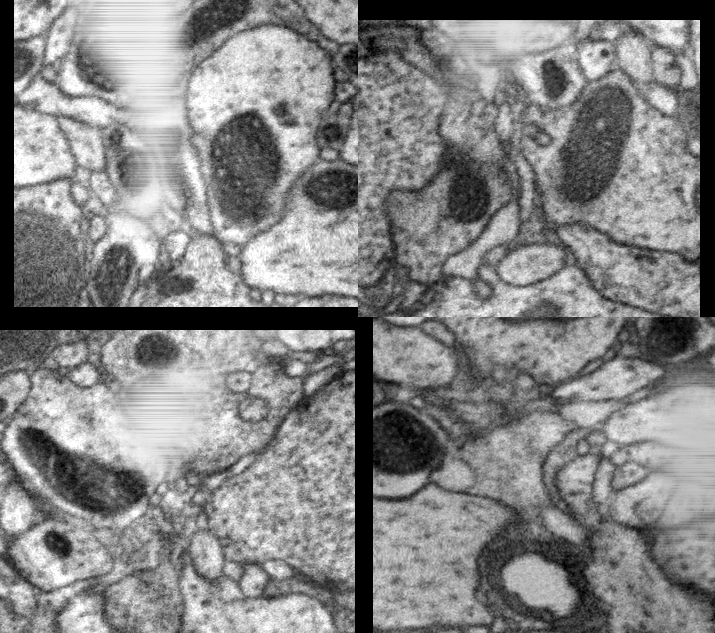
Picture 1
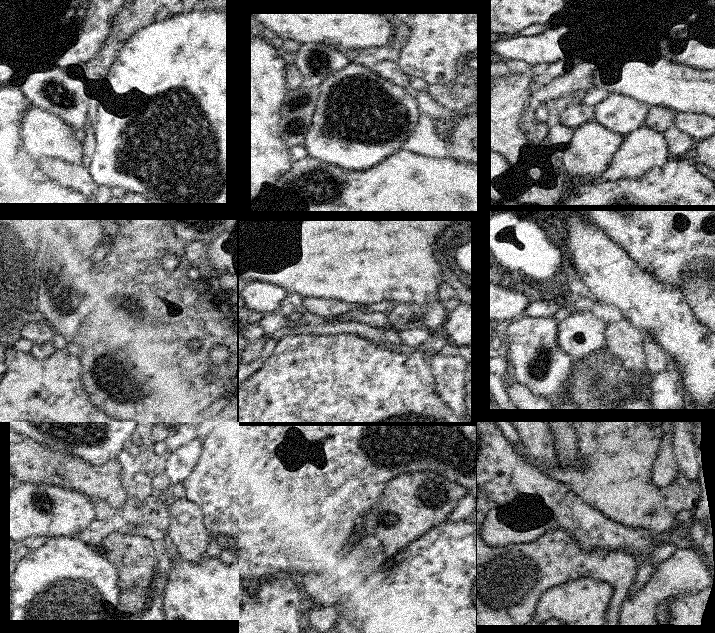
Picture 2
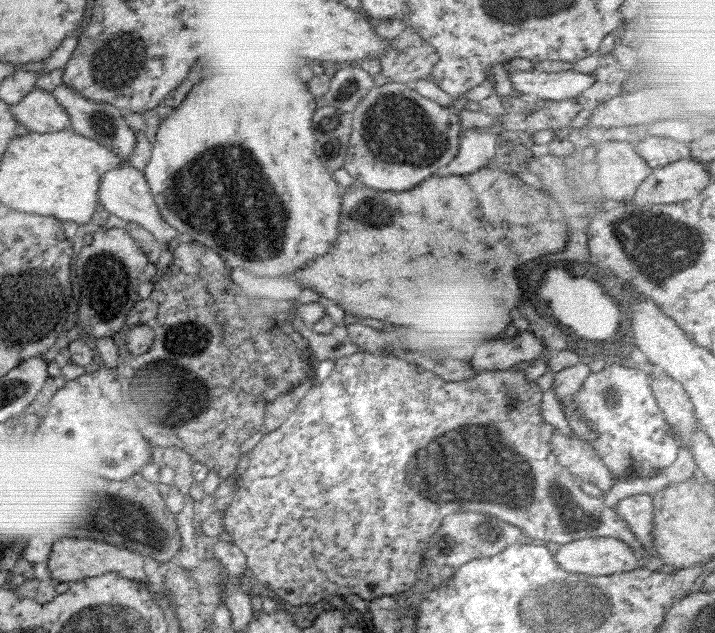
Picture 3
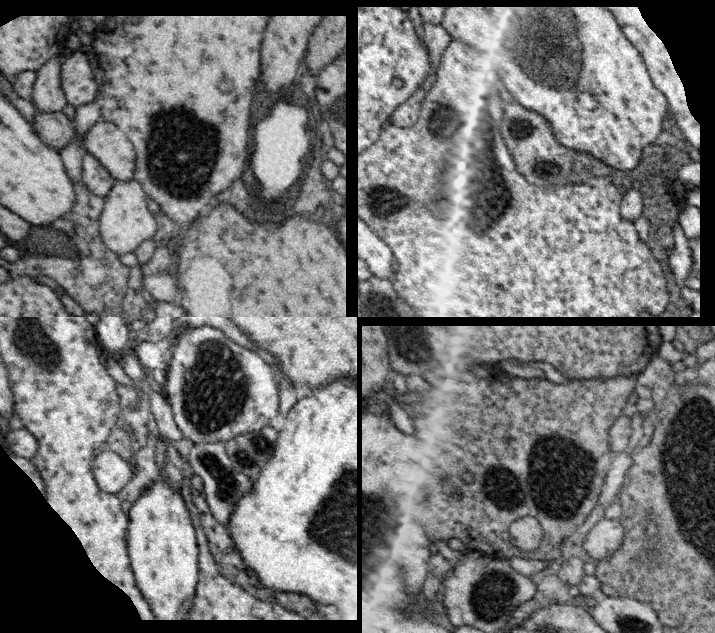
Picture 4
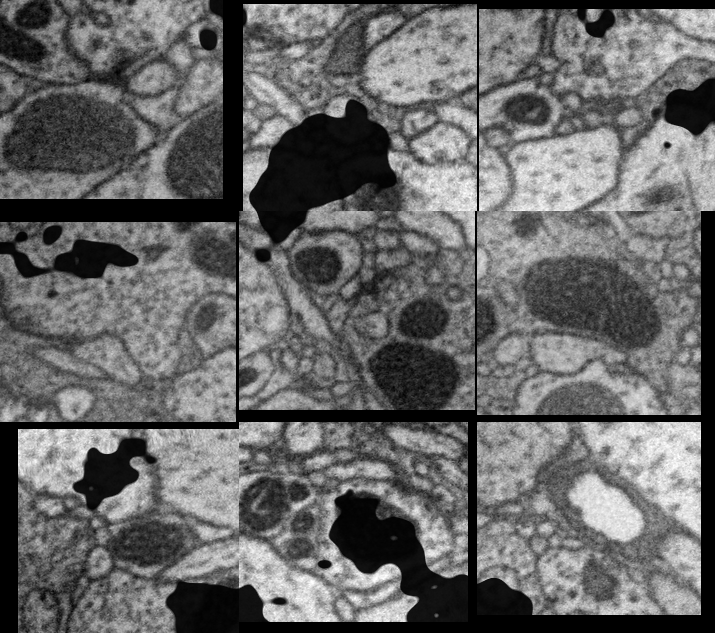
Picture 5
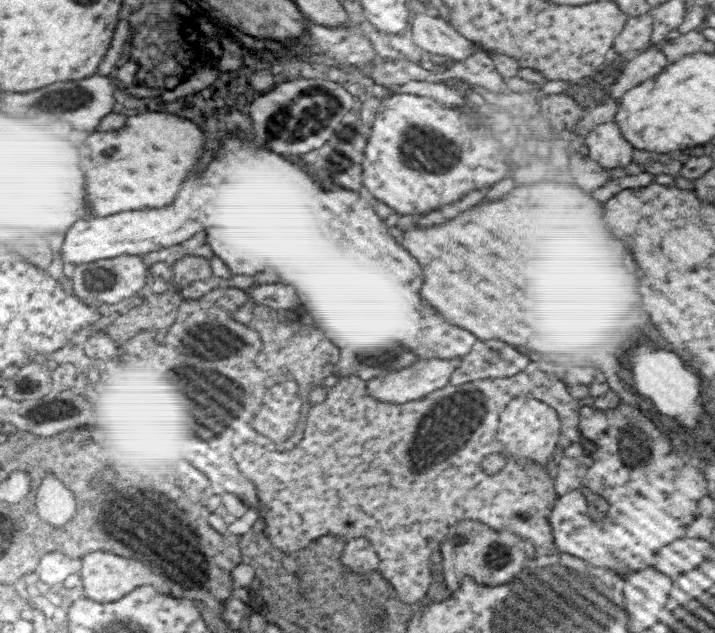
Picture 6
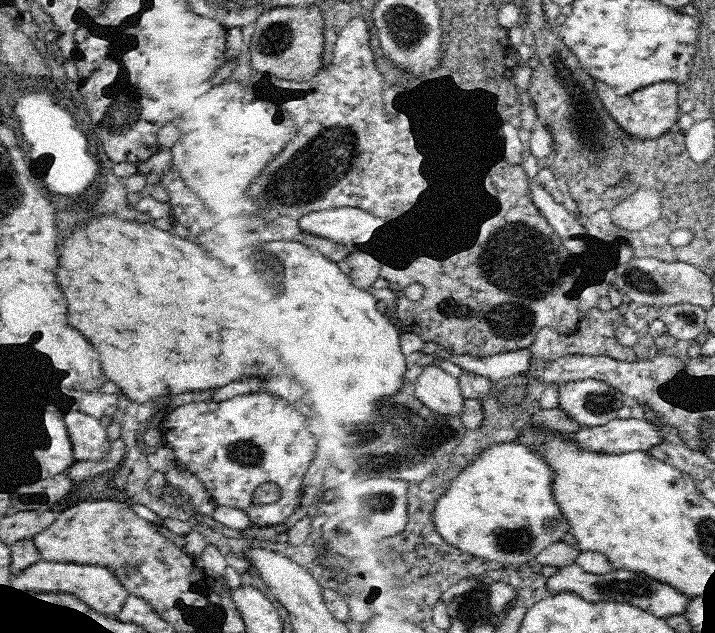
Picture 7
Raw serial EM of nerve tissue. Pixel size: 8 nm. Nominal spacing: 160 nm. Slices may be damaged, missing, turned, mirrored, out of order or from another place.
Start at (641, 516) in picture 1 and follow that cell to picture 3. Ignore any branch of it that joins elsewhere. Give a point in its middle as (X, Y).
(621, 170)

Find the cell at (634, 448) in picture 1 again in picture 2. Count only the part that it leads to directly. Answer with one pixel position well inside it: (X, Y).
(623, 115)

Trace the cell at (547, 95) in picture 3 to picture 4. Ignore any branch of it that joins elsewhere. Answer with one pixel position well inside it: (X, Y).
(112, 331)

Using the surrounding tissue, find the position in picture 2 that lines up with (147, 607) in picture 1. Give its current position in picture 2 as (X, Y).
(117, 558)

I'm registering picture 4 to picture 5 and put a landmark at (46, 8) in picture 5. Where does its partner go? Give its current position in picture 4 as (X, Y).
(434, 128)

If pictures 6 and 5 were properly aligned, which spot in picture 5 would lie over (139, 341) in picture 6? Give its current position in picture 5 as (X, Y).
(358, 324)

